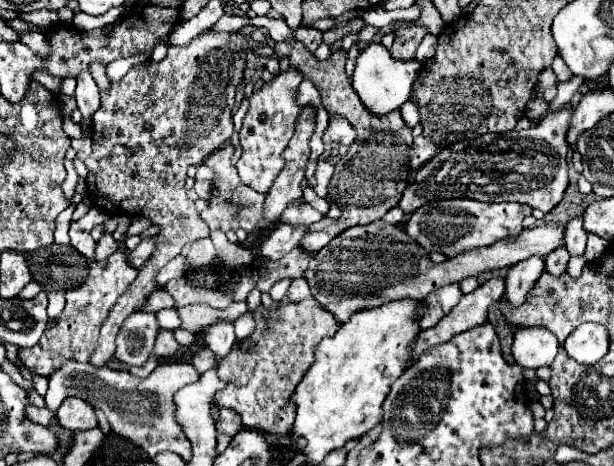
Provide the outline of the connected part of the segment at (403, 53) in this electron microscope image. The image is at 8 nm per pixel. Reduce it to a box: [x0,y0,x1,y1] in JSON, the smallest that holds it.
[390,25,428,59]

